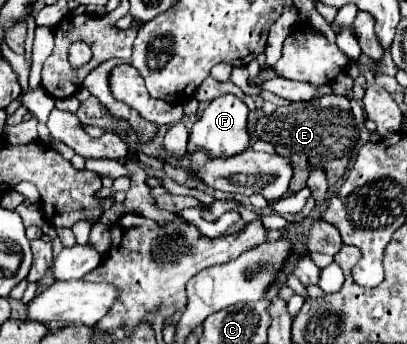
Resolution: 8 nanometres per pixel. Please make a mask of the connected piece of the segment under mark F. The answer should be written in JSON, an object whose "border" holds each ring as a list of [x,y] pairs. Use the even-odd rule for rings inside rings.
{"border":[[[222,94],[214,98],[202,112],[202,118],[192,126],[190,140],[188,140],[188,152],[196,148],[204,148],[208,154],[214,156],[230,156],[240,154],[248,148],[248,132],[246,132],[246,118],[248,118],[248,106],[236,98],[234,94]]]}

